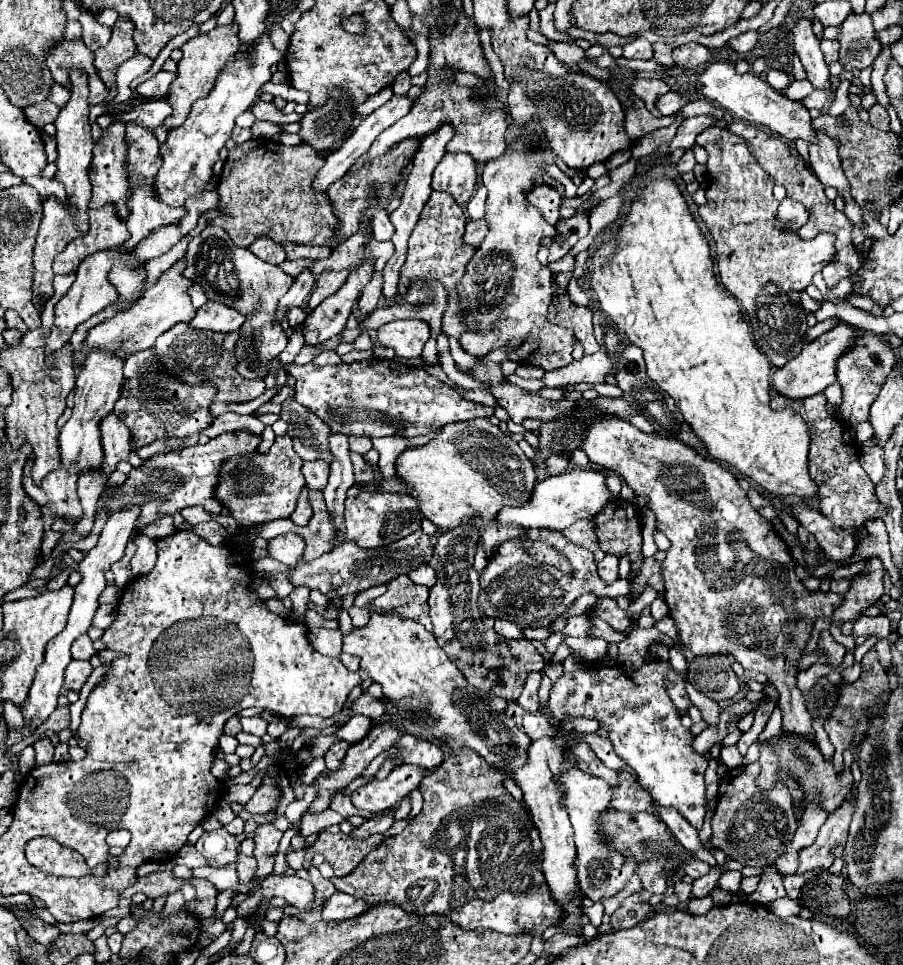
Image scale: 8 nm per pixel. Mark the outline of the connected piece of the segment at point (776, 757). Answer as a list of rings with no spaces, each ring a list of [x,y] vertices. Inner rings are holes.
[[[779,736],[775,746],[771,746],[769,740],[765,740],[761,744],[759,762],[761,762],[761,774],[757,778],[757,786],[761,790],[769,790],[769,786],[775,786],[777,780],[785,782],[787,774],[795,774],[795,778],[799,778],[799,782],[803,782],[803,790],[807,790],[807,802],[811,798],[815,798],[815,794],[819,794],[819,790],[823,790],[823,806],[827,806],[827,812],[833,812],[835,808],[839,808],[843,804],[843,800],[853,784],[853,776],[849,770],[845,770],[843,776],[835,774],[833,764],[825,762],[819,746],[803,742],[803,738]]]

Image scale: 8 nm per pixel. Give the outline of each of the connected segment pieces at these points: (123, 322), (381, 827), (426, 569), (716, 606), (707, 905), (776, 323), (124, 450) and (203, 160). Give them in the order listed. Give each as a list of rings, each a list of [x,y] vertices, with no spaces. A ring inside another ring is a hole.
[[[185,260],[175,262],[167,272],[163,272],[159,276],[159,280],[155,282],[153,288],[149,288],[143,298],[129,310],[115,314],[113,318],[109,318],[107,322],[95,326],[87,340],[85,340],[85,348],[83,352],[75,352],[73,358],[75,360],[85,360],[87,352],[93,348],[113,348],[119,354],[123,354],[123,358],[127,358],[129,354],[135,354],[135,350],[145,350],[151,348],[157,340],[157,336],[161,336],[163,332],[167,332],[169,328],[173,328],[179,322],[189,322],[195,316],[195,308],[191,306],[191,298],[189,298],[189,288],[193,286],[191,278],[183,276],[185,270]]]
[[[393,812],[391,814],[379,814],[379,818],[373,816],[371,820],[367,820],[355,828],[351,832],[351,838],[367,838],[371,834],[383,834],[391,828],[391,824],[393,824]]]
[[[421,566],[417,570],[413,570],[411,574],[411,580],[415,584],[425,584],[425,586],[433,586],[437,582],[437,576],[435,576],[435,570],[431,570],[431,566]]]
[[[593,412],[589,414],[589,422],[585,422],[585,438],[581,446],[593,464],[617,472],[635,494],[649,498],[647,506],[657,518],[657,528],[671,540],[667,558],[661,562],[665,586],[663,598],[669,606],[669,616],[675,622],[683,646],[687,646],[695,656],[731,654],[745,670],[763,672],[781,696],[781,732],[797,734],[809,742],[815,742],[811,714],[795,682],[799,672],[797,660],[803,656],[813,622],[821,616],[831,616],[833,610],[841,606],[843,596],[833,592],[809,592],[795,574],[795,560],[791,558],[787,544],[777,536],[771,522],[759,516],[749,504],[749,498],[741,490],[737,478],[715,460],[695,454],[693,448],[677,438],[665,438],[657,432],[647,434],[635,428],[629,420]]]
[[[711,896],[695,898],[695,900],[689,900],[689,904],[687,904],[688,912],[691,912],[691,914],[695,916],[703,916],[703,914],[707,914],[711,908],[713,908],[713,898],[711,898]]]
[[[707,128],[697,136],[697,142],[709,152],[707,174],[709,184],[705,190],[707,204],[699,206],[699,218],[707,234],[715,242],[717,270],[723,286],[739,300],[745,310],[755,344],[763,348],[771,364],[777,368],[785,366],[803,348],[803,336],[807,332],[807,312],[801,306],[801,292],[811,284],[811,278],[821,272],[835,258],[835,234],[819,234],[813,240],[801,240],[795,232],[781,232],[775,226],[779,202],[773,196],[773,178],[757,164],[755,156],[749,152],[745,138],[731,134],[727,128]]]
[[[109,414],[103,418],[103,452],[105,452],[105,462],[103,462],[103,474],[109,478],[119,462],[127,462],[129,454],[133,450],[131,446],[131,430],[115,418],[115,414]]]
[[[267,30],[267,34],[263,34],[263,38],[259,38],[259,62],[255,62],[255,70],[247,70],[247,62],[243,62],[243,54],[237,54],[237,60],[231,62],[231,66],[227,70],[223,70],[223,74],[219,74],[219,82],[215,84],[215,90],[211,90],[211,94],[207,94],[207,98],[201,98],[199,102],[195,102],[195,106],[191,106],[187,120],[179,128],[173,128],[169,132],[167,142],[161,146],[161,168],[157,170],[155,180],[153,180],[155,194],[199,194],[199,192],[203,192],[205,184],[213,176],[213,164],[219,160],[219,150],[231,138],[235,118],[241,112],[249,110],[257,102],[261,86],[271,80],[271,70],[269,70],[271,64],[279,62],[284,56],[285,52],[273,48],[273,44],[269,40],[269,30]]]

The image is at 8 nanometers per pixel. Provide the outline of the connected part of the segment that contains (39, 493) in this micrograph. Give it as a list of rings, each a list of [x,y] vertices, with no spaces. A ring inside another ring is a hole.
[[[29,460],[25,466],[23,488],[41,508],[41,516],[45,522],[45,536],[41,550],[47,560],[63,536],[63,532],[55,532],[51,528],[53,522],[57,518],[73,518],[75,522],[79,522],[83,518],[83,510],[77,496],[75,474],[67,474],[67,470],[55,470],[43,478],[41,486],[35,486],[31,482],[31,462],[33,460]]]

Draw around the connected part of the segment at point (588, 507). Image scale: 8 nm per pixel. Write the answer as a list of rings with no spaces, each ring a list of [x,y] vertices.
[[[569,468],[563,474],[549,476],[539,482],[533,490],[533,498],[523,508],[503,508],[499,512],[499,522],[515,522],[525,528],[549,528],[549,530],[565,530],[581,518],[595,516],[605,504],[615,500],[605,484],[605,474],[599,468]]]

